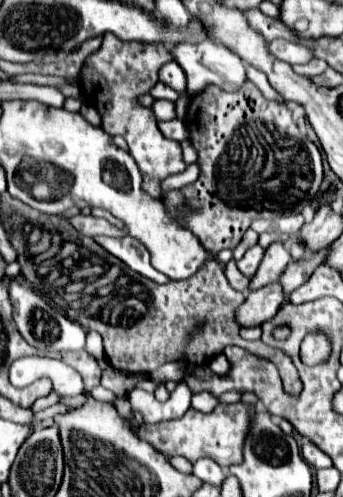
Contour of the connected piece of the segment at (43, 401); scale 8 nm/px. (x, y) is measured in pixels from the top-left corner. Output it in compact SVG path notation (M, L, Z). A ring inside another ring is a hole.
M51 392L51 394L49 394L49 398L40 398L35 401L35 404L33 404L33 412L38 412L53 406L54 404L57 404L59 400L61 400L61 394ZM51 396L53 396L53 398L51 398Z

